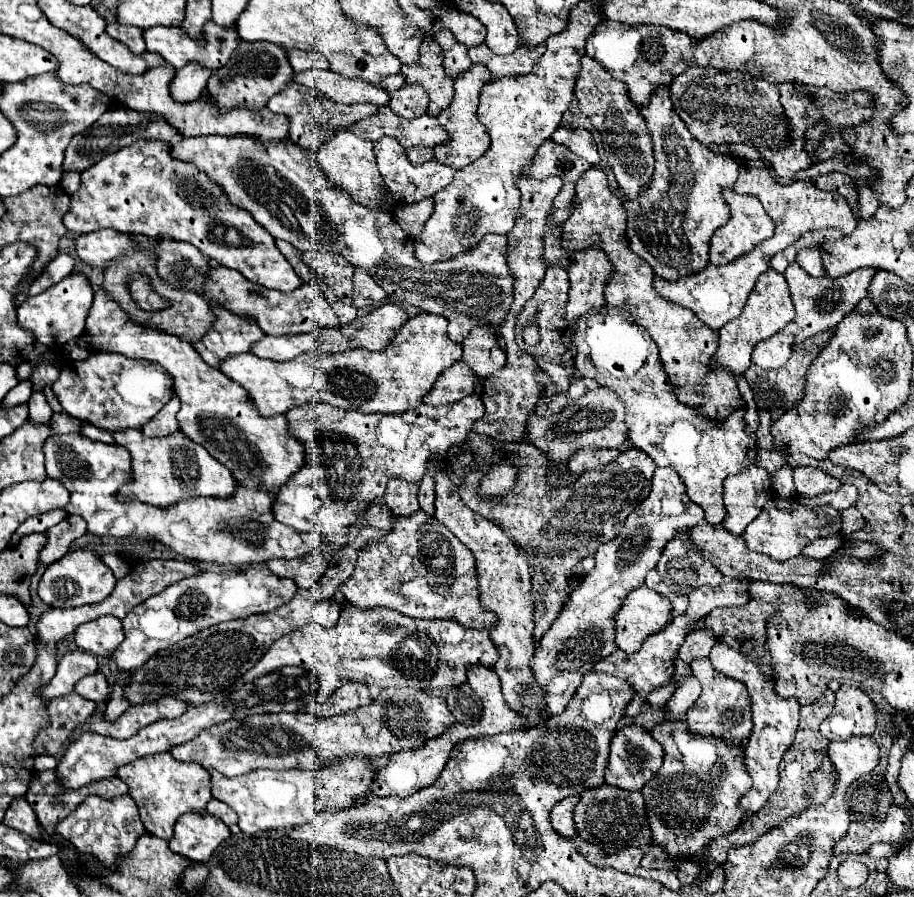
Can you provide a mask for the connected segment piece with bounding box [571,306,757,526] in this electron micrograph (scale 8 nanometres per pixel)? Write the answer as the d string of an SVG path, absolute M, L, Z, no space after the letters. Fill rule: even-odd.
M603 306L599 310L591 310L591 312L583 314L581 320L577 320L575 326L571 328L571 342L575 346L577 374L583 378L595 380L599 386L607 386L607 388L615 390L619 394L619 398L623 398L623 404L627 406L627 426L629 426L629 438L631 438L633 446L645 450L645 454L651 456L657 466L671 466L681 476L681 480L685 484L685 492L691 498L691 502L695 502L697 506L703 508L707 524L711 524L711 526L721 524L727 514L725 504L723 504L723 480L729 474L741 472L743 468L753 464L757 458L757 442L753 438L749 438L743 430L745 428L745 420L743 420L745 410L729 414L725 418L725 422L721 422L721 426L717 426L709 418L703 418L701 410L681 406L679 400L675 398L675 392L673 392L673 386L671 386L667 374L661 370L663 364L659 360L659 350L657 350L655 342L651 340L647 330L637 326L635 318L631 318L631 314L627 314L623 310Z

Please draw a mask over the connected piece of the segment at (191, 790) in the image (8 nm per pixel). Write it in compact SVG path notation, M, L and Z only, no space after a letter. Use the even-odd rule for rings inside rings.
M169 752L146 756L121 766L117 776L129 786L129 794L136 802L145 830L169 840L173 836L173 826L181 814L205 812L211 800L209 772L195 762L179 762Z

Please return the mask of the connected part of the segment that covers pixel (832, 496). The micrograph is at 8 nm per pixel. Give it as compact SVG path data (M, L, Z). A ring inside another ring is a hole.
M843 484L841 488L833 490L833 492L823 492L819 496L813 498L805 498L805 496L797 496L797 502L803 504L805 508L813 508L813 506L833 506L835 510L845 510L849 506L855 506L859 498L859 492L855 486L851 484Z

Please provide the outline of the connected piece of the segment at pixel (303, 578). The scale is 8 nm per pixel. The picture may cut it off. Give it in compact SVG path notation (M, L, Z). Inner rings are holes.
M315 550L315 552L305 554L301 558L295 558L295 560L271 558L265 564L273 574L279 574L279 576L285 574L291 580L295 580L301 590L311 588L327 570L327 558L321 550Z

